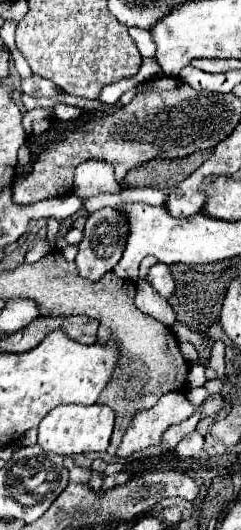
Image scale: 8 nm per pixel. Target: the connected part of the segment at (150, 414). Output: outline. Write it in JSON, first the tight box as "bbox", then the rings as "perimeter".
{"bbox":[117,392,195,458],"perimeter":[[[183,392],[163,394],[151,410],[139,412],[125,432],[125,438],[117,450],[117,458],[127,458],[149,446],[161,444],[163,432],[169,426],[181,424],[195,412],[195,406],[185,398]]]}

